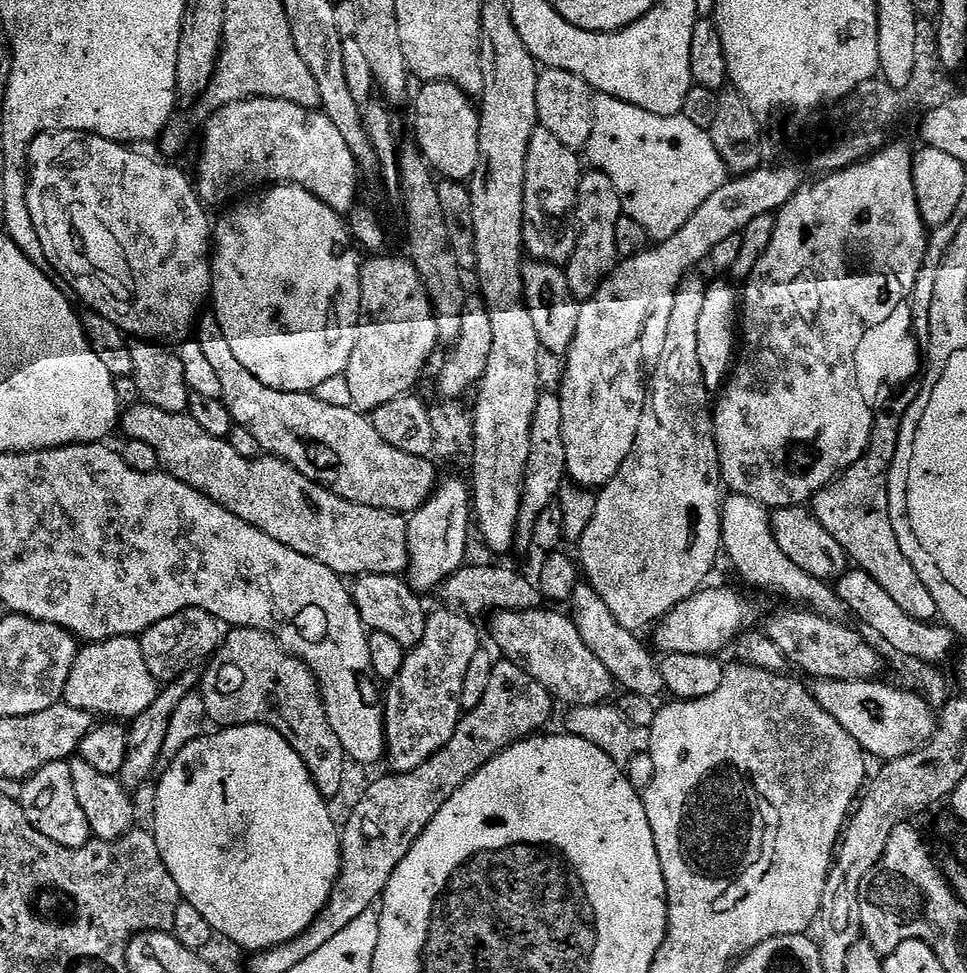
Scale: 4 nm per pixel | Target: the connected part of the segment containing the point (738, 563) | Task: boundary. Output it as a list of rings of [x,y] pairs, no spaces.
[[[729,495],[723,501],[720,513],[720,538],[722,552],[736,572],[748,584],[756,588],[765,588],[768,592],[777,592],[788,600],[797,600],[797,605],[810,606],[811,611],[829,618],[840,618],[845,615],[843,602],[837,598],[835,591],[825,581],[815,580],[810,574],[798,570],[782,550],[778,550],[778,542],[774,542],[772,521],[769,509],[757,500],[745,496]]]

